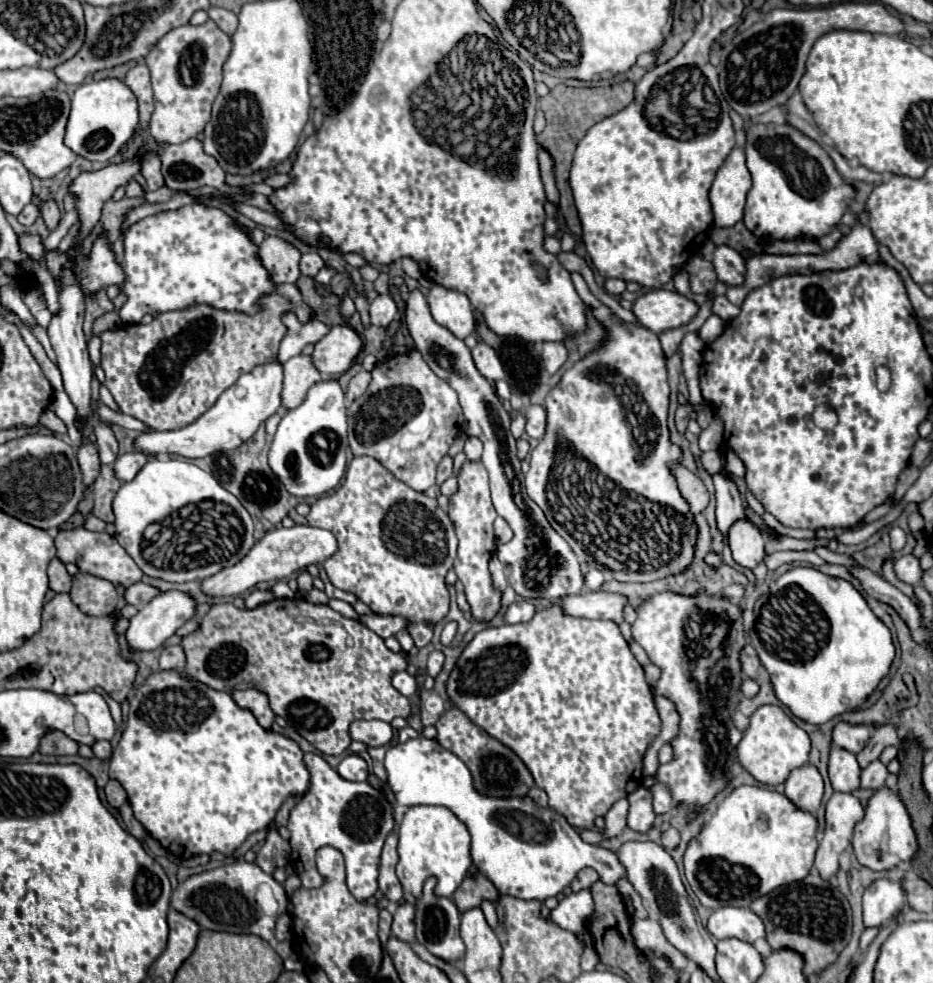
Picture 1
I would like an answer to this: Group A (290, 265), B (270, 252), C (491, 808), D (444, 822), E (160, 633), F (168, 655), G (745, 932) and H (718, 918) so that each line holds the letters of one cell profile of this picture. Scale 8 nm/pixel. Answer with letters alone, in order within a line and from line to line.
A B
C
D
E
F
G H

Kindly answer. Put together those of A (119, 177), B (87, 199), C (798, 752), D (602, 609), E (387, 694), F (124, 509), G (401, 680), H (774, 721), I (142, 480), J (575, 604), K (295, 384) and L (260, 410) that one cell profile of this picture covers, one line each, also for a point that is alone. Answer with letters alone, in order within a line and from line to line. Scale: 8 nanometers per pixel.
A B
C H
D J
E
F I
G
K
L

